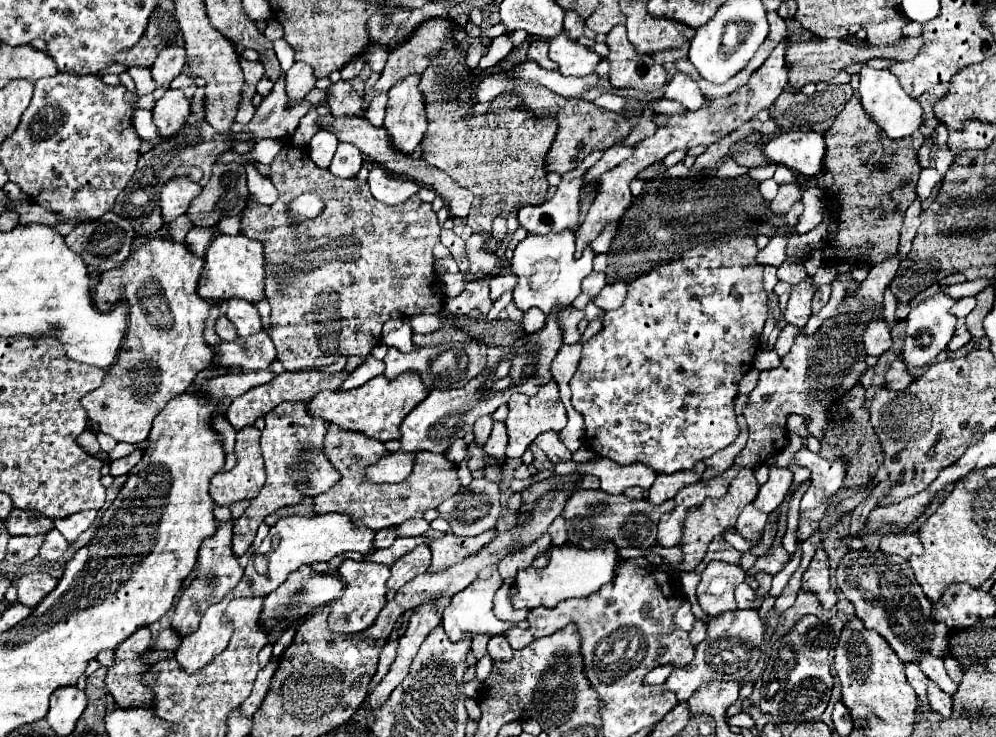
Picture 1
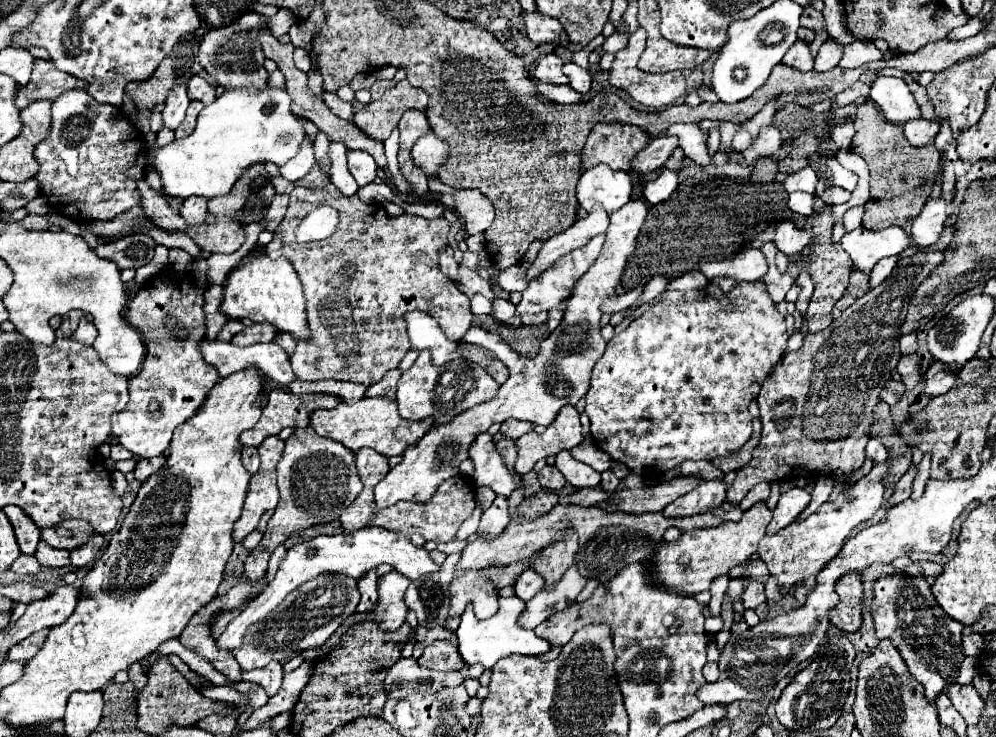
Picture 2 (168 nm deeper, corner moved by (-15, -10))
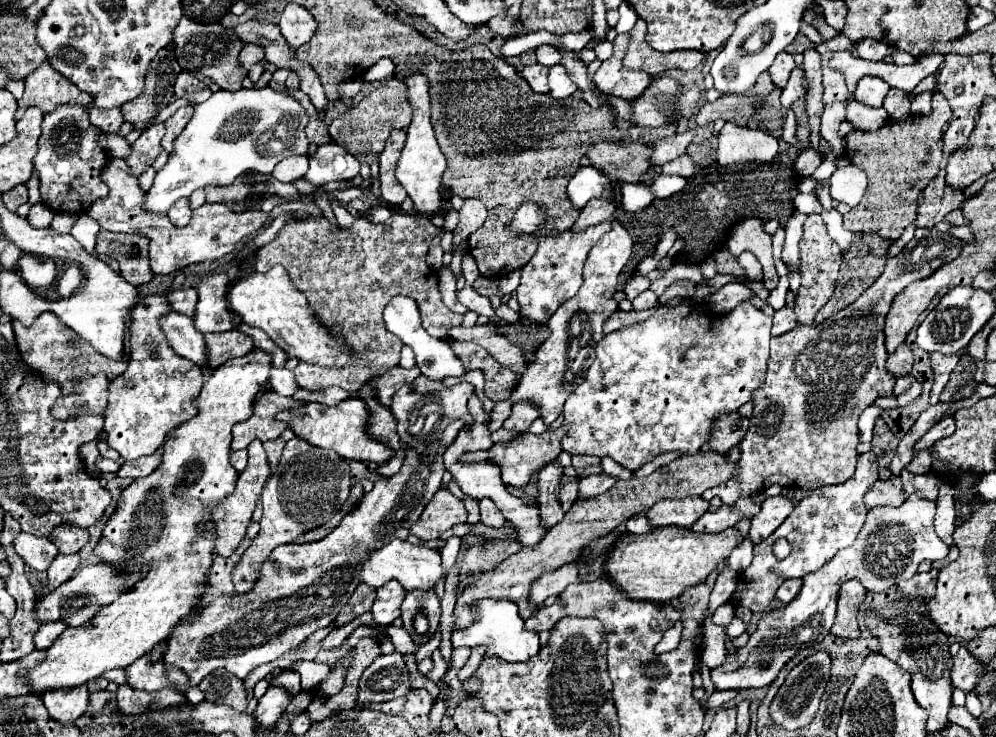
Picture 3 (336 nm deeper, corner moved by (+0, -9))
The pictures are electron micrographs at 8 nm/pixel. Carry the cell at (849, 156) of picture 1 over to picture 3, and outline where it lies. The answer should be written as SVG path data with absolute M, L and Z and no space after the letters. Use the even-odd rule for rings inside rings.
M934 92L934 112L930 116L908 116L904 122L888 120L876 132L854 130L846 136L844 156L860 166L868 176L868 190L858 206L844 214L844 228L850 232L880 234L900 238L904 228L916 218L916 200L928 182L938 174L942 160L942 134L952 118L948 100Z

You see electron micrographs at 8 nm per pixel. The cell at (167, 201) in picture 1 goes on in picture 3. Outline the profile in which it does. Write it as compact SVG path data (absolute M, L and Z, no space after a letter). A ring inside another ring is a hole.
M180 198L180 202L174 202L172 210L168 210L168 218L172 220L172 224L180 226L180 228L188 224L190 216L192 216L192 210L190 210L188 198Z

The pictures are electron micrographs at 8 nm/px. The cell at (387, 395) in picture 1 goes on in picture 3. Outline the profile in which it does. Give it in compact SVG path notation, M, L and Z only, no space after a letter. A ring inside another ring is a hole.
M348 398L332 408L318 402L310 402L296 410L284 410L278 420L284 420L292 428L292 432L304 438L306 442L312 442L314 446L320 448L334 450L342 458L376 462L376 464L382 464L388 458L392 458L392 448L384 446L384 442L376 442L376 438L368 434L368 406L364 406L362 398Z

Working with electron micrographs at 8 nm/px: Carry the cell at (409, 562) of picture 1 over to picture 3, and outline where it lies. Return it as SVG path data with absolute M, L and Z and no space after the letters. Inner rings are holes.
M410 590L410 592L406 592L400 610L402 610L400 618L404 620L404 630L412 636L414 642L422 644L434 636L438 622L440 622L440 600L438 600L434 590ZM418 612L424 612L424 616L428 618L428 624L430 624L428 634L418 634L414 630L414 616Z

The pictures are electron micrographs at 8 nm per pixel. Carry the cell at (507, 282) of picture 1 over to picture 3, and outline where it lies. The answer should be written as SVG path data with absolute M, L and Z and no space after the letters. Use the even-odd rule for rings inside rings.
M590 200L582 210L580 210L580 216L576 218L576 222L572 224L570 230L586 230L588 226L594 226L596 222L606 222L612 218L612 212L614 212L614 204L612 200Z

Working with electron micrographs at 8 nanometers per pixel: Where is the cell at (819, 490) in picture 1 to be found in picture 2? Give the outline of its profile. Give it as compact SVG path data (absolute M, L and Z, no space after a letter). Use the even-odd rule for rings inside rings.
M871 439L867 443L867 457L873 459L873 463L881 463L887 459L887 449L879 439Z

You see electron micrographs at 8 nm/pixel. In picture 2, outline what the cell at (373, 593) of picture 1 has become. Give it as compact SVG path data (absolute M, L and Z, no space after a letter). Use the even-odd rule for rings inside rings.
M397 571L383 575L379 581L379 601L375 609L375 621L383 631L395 631L405 623L407 605L403 595L409 587L409 579Z

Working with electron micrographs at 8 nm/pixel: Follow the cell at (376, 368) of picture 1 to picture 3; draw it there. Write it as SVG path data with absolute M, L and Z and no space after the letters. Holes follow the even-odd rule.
M392 368L388 370L386 374L374 378L370 384L372 384L372 390L374 390L374 396L376 396L376 402L380 402L382 406L390 406L390 396L404 384L412 382L416 376L420 376L420 368L412 368L412 370L406 370L406 368Z

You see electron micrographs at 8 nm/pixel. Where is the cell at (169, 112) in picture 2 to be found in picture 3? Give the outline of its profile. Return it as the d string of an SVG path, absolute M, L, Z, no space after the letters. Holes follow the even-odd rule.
M162 122L160 124L152 124L132 144L132 154L126 160L128 166L130 166L130 170L132 170L132 174L140 176L140 172L156 160L156 156L160 152L160 140L162 140L162 136L164 136L164 124Z

